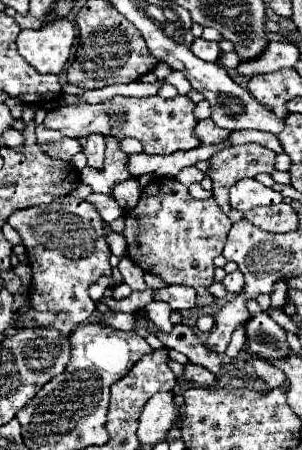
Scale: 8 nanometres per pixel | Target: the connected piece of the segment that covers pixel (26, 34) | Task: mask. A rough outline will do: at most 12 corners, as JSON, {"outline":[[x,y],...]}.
{"outline":[[69,19],[23,29],[19,55],[39,73],[59,75],[75,29]]}

